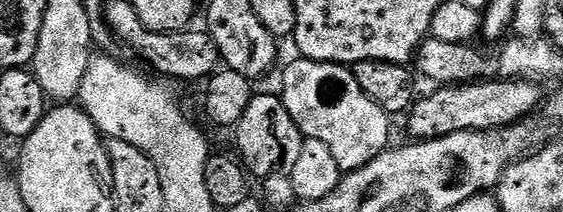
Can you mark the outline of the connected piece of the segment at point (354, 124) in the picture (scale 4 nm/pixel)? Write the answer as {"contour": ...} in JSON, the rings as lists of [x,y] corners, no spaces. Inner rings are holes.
{"contour":[[[298,57],[296,61],[286,68],[285,75],[281,78],[281,90],[279,89],[280,100],[287,108],[287,112],[291,112],[291,120],[295,120],[305,138],[314,138],[327,144],[331,156],[335,156],[335,164],[339,164],[342,172],[362,170],[390,145],[390,115],[386,114],[383,108],[379,108],[379,104],[375,104],[375,100],[371,100],[371,96],[367,96],[363,88],[359,88],[359,80],[355,80],[348,65],[316,62],[303,57]]]}

